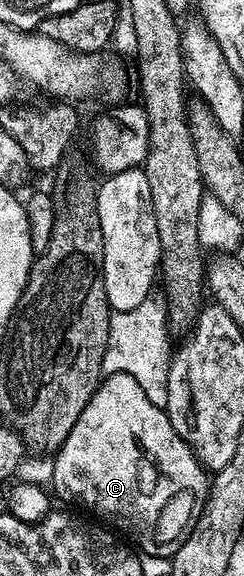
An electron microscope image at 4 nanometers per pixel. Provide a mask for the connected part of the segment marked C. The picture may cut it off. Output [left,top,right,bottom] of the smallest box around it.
[52,374,210,558]

